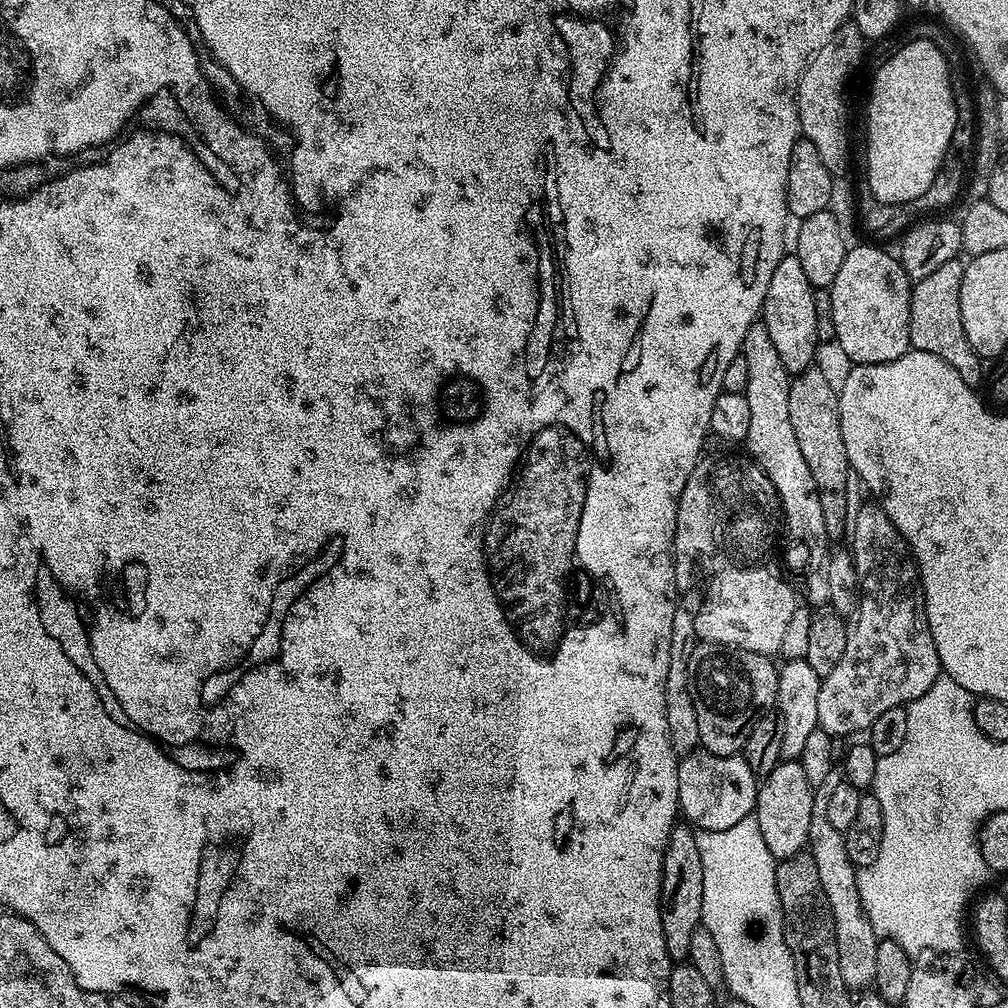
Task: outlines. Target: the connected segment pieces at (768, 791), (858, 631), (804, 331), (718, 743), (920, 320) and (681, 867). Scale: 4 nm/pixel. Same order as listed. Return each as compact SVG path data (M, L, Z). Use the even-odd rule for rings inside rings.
M784 758L770 770L768 776L759 781L756 789L756 807L754 815L758 827L762 829L762 839L766 841L766 850L777 860L805 851L810 834L810 816L813 810L812 795L814 785L806 782L799 759Z
M861 503L858 518L850 521L852 563L860 579L860 594L854 613L856 625L851 625L846 651L842 653L838 666L821 679L818 690L818 727L833 738L845 738L854 731L867 731L878 714L911 704L942 674L938 650L924 609L924 587L920 584L919 567L902 534L894 522L890 522L886 510L882 510L879 503L871 503ZM880 628L888 628L888 640L883 640L884 632Z
M795 254L781 256L778 266L774 266L774 274L770 278L770 286L766 290L766 298L762 309L762 323L770 330L770 342L778 350L778 358L782 358L782 366L790 374L805 372L813 367L816 356L816 335L820 332L820 320L816 317L816 296L810 281L802 271L802 262L798 262Z
M700 642L697 643L697 645L697 648L693 647L688 653L688 689L690 690L690 694L692 695L692 701L694 702L694 714L698 714L698 734L700 735L700 748L703 749L703 751L705 752L709 752L710 754L718 754L719 756L734 756L743 753L744 743L746 742L746 738L748 737L748 727L750 721L753 719L754 714L759 713L761 710L764 710L759 710L759 708L764 708L767 706L767 704L770 704L770 706L776 704L776 691L778 690L778 682L780 681L780 674L777 665L775 663L772 665L773 661L769 659L769 657L763 656L762 654L758 654L757 652L751 652L750 650L742 650L741 648L731 648L730 646L726 646L725 644L705 644L703 642Z
M957 258L942 262L938 270L926 274L926 278L912 284L910 298L910 322L908 323L908 342L915 351L934 354L942 358L970 387L979 389L984 380L982 357L970 346L966 338L966 326L962 326L962 278L965 261Z
M677 823L664 851L664 873L660 879L660 917L666 950L673 962L688 960L690 938L702 924L702 854L698 854L696 832L687 823Z

